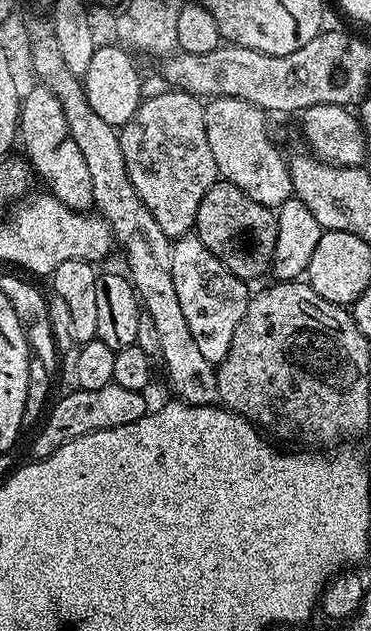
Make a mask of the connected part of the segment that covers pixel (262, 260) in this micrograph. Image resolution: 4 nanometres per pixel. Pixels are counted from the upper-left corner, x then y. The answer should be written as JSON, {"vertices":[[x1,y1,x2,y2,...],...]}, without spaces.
{"vertices":[[220,178,205,190,205,198,201,198,201,206,197,206,193,232,221,258,230,272,237,274,237,278,254,282,262,272,268,271,271,263,271,247,277,234,275,218,272,209,261,206,261,202,253,202,249,194,241,194,237,186]]}

